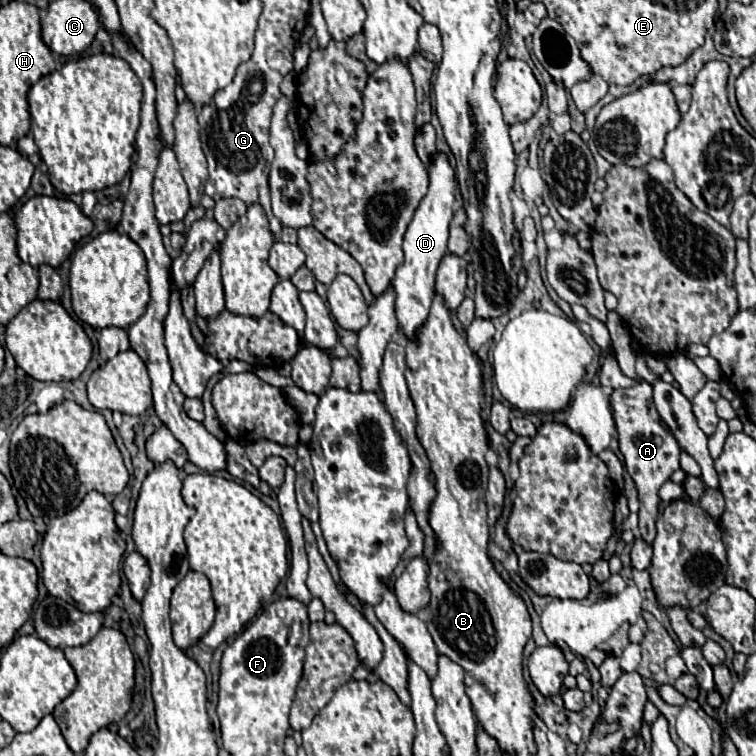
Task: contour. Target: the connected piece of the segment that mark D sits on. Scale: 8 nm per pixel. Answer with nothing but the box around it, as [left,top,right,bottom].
[393,152,455,338]

